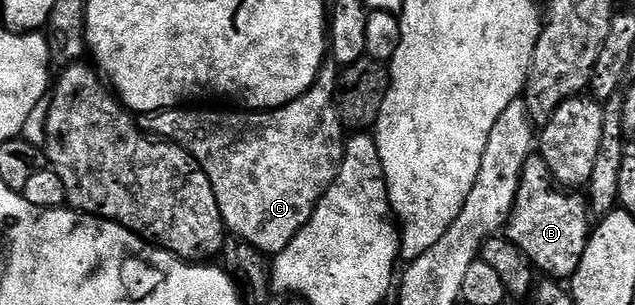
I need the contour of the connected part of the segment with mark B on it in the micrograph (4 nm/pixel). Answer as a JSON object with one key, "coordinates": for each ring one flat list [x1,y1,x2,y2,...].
{"coordinates":[[543,156,528,157,505,235,531,258,536,270,551,279,570,279,581,263,581,255,585,255,592,228,593,214,588,198,582,192,558,184]]}

